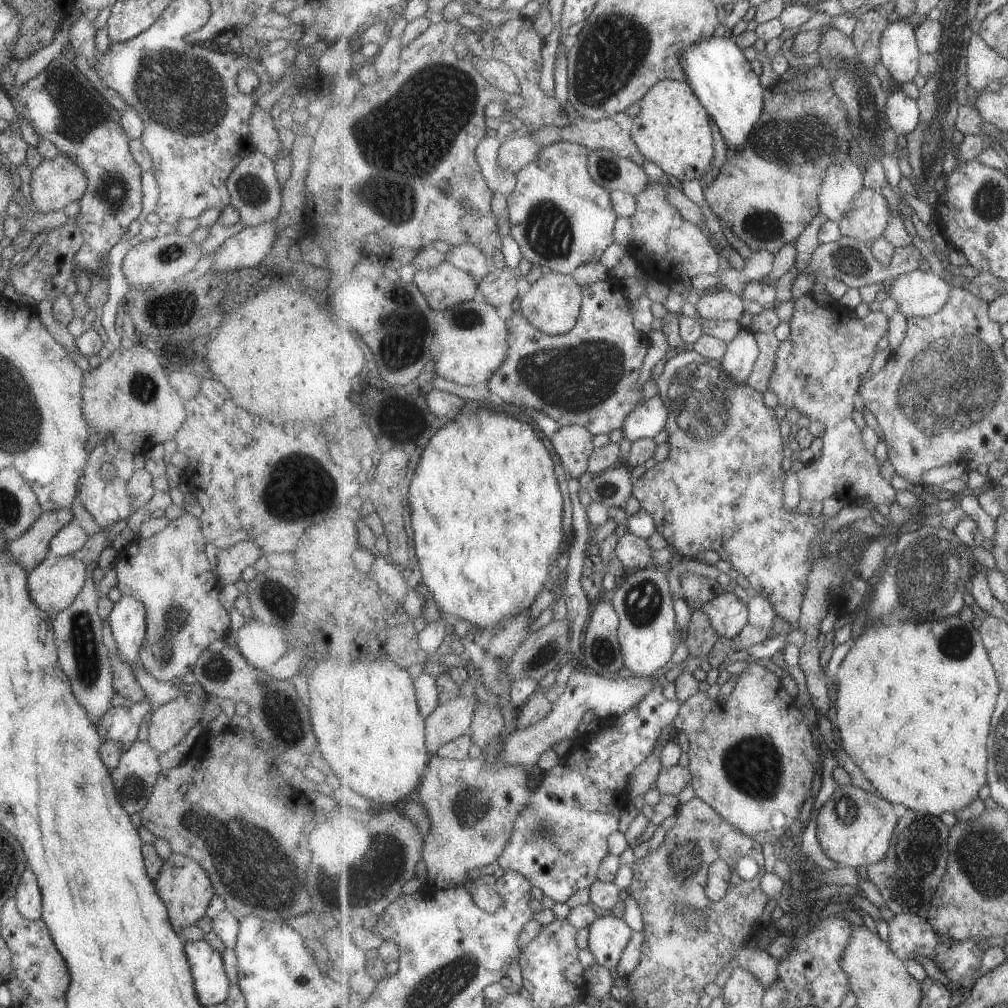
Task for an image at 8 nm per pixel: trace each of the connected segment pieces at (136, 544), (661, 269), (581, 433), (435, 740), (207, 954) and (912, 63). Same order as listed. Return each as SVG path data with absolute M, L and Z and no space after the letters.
M184 512L159 534L148 539L137 538L117 554L114 566L118 575L117 587L123 595L138 598L147 608L147 634L140 650L139 666L159 682L175 682L179 678L183 681L192 672L202 652L213 641L225 639L231 633L231 617L220 602L222 587L206 555L207 544L201 521Z
M664 173L660 182L650 185L648 190L637 196L637 212L631 219L635 229L635 242L628 248L641 268L648 274L656 274L656 278L668 276L668 284L683 281L687 277L695 280L699 275L716 275L721 270L721 256L707 234L700 226L688 222L682 212L670 202L668 188L676 184L674 178Z
M564 425L555 432L552 441L568 478L589 478L591 459L597 450L594 437L588 428L579 425Z
M461 696L453 702L442 704L427 718L427 748L432 756L461 735L471 731L479 700Z
M203 939L198 942L186 941L185 954L198 1001L204 1007L225 1002L228 998L229 979L221 953Z
M903 18L892 23L882 40L883 64L890 70L892 77L899 87L904 88L907 83L916 80L921 73L921 58L923 52L919 48L917 30Z

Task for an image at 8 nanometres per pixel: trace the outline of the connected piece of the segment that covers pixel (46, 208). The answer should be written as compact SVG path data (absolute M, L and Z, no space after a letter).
M60 153L54 159L42 159L42 162L32 170L32 201L36 210L51 213L64 209L72 202L78 202L86 193L87 179L83 171L73 159Z

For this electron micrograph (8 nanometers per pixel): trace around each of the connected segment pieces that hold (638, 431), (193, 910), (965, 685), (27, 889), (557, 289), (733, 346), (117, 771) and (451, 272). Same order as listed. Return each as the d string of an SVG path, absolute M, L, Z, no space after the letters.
M661 392L647 400L629 415L625 422L624 438L636 442L644 438L655 438L669 424L671 409L667 406Z
M172 853L170 858L163 862L158 879L154 882L160 899L166 906L170 923L176 933L197 923L206 915L210 901L215 895L209 875L204 868L192 858Z
M953 615L940 621L924 622L920 626L918 624L920 623L917 621L882 623L874 620L866 624L866 628L861 634L862 638L850 650L848 658L841 664L842 668L838 669L838 673L833 679L836 684L840 682L840 710L834 720L841 730L844 749L882 796L892 803L905 805L908 810L918 811L923 815L941 817L948 813L958 814L976 803L980 796L980 790L989 785L989 738L1002 686L996 666L991 660L991 652L988 651L987 644L984 643L983 632L976 628L973 622L964 620L962 616Z
M27 867L20 880L15 897L20 914L27 920L36 921L43 916L43 899L33 871Z
M545 272L521 298L521 312L534 327L538 327L545 334L569 334L578 325L583 310L583 288L573 275Z
M744 328L729 344L726 357L722 360L723 370L734 379L738 387L749 383L761 354L760 344L750 328Z
M137 740L120 758L119 766L109 769L118 801L128 815L140 813L148 805L162 772L159 756L147 741Z
M448 261L438 267L418 270L412 282L425 293L436 311L446 311L479 298L480 284L475 277Z

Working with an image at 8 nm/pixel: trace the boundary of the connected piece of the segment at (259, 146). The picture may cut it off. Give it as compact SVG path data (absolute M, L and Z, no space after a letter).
M256 104L253 109L249 128L251 129L248 132L251 145L271 159L276 158L276 150L280 143L277 133L278 128L274 124L271 112L266 112L264 108L260 108Z

